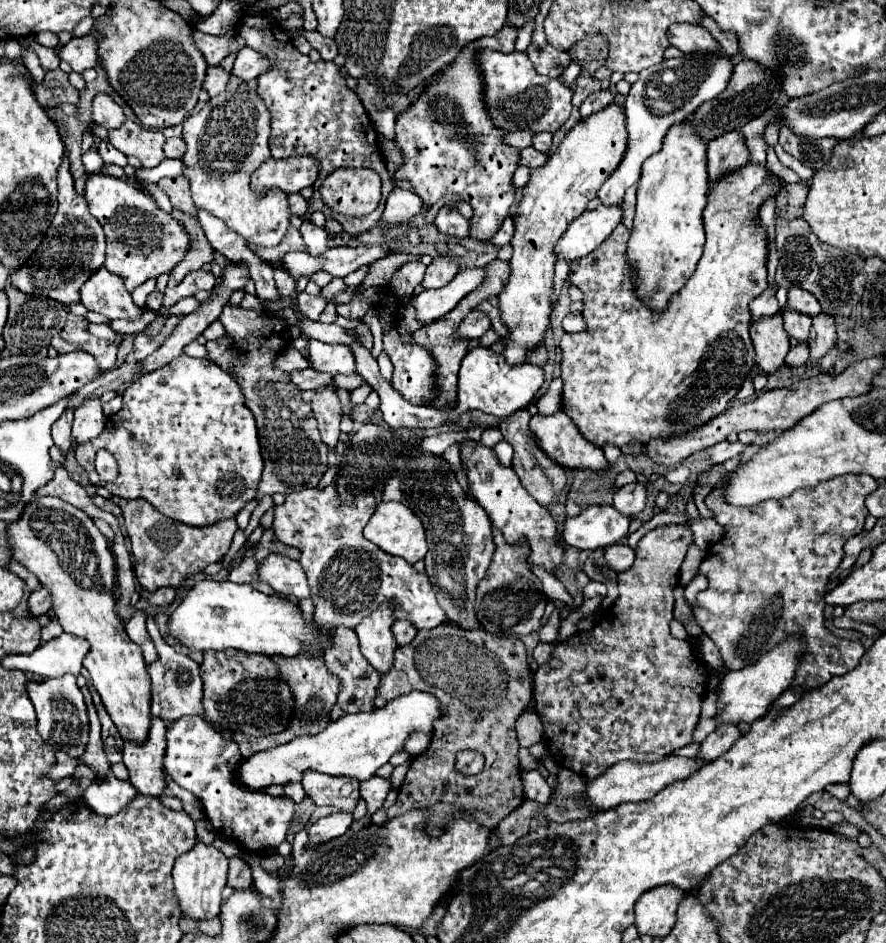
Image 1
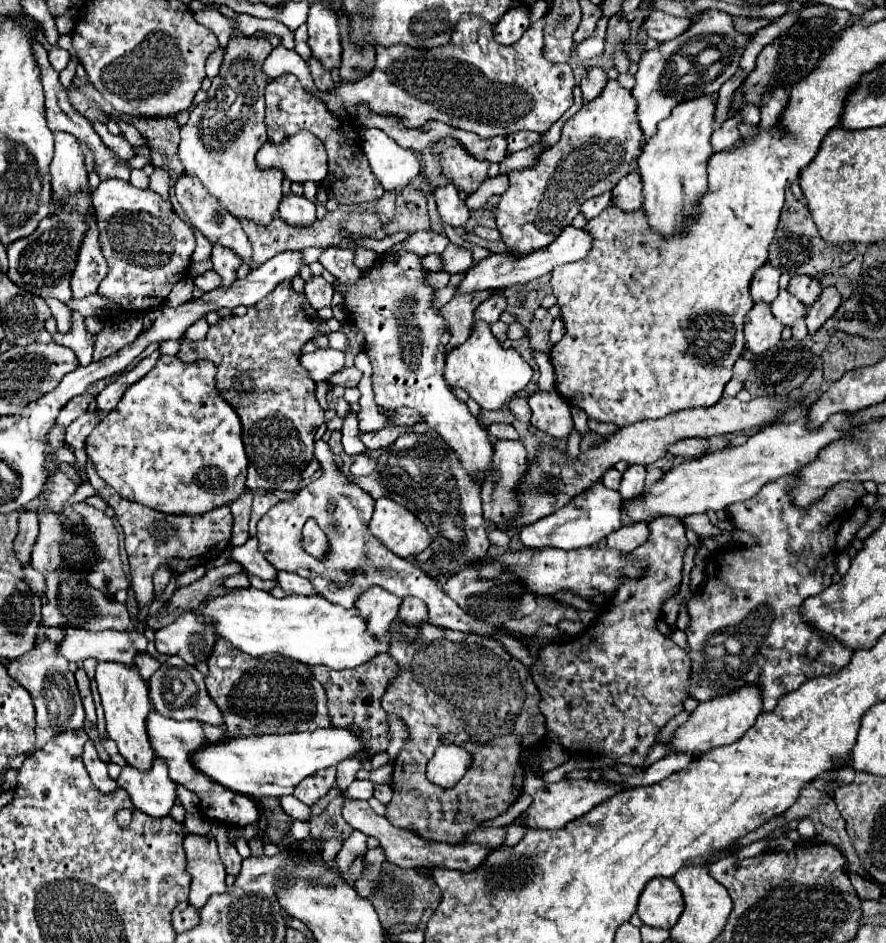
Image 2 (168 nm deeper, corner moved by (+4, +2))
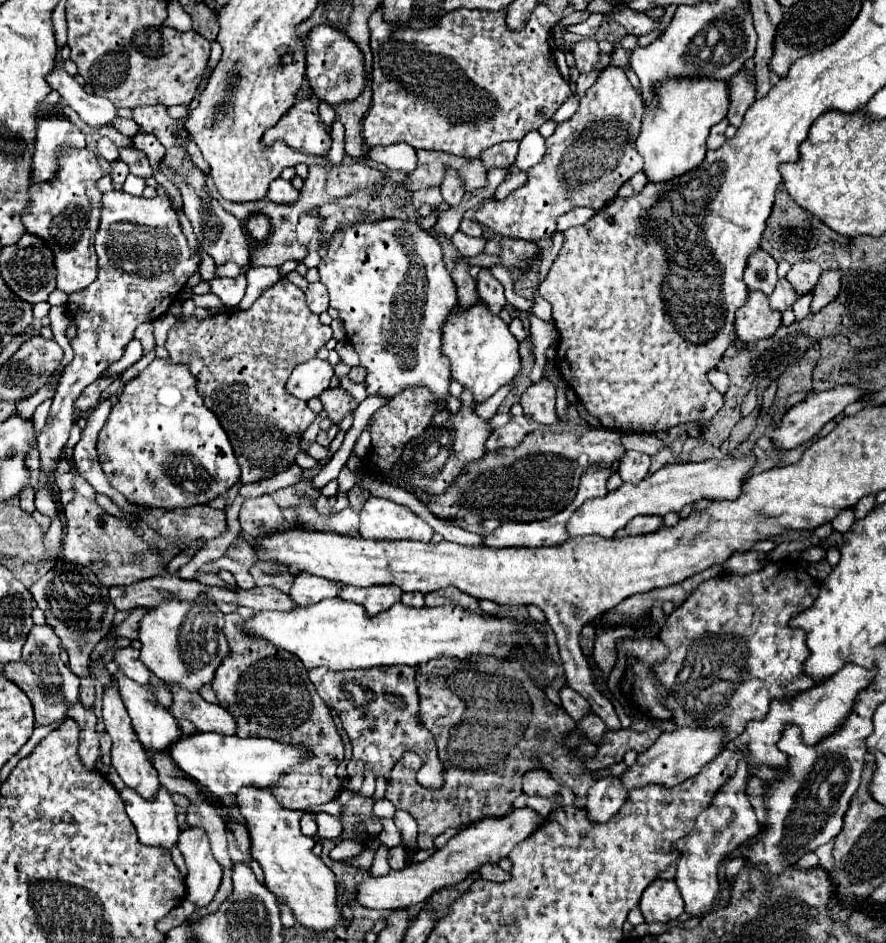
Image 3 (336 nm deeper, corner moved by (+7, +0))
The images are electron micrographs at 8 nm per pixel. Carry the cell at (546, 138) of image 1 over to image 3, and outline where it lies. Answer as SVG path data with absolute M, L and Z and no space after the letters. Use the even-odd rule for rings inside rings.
M501 142L499 146L491 146L487 150L483 150L483 154L479 156L485 170L491 168L505 168L511 166L517 158L517 142Z

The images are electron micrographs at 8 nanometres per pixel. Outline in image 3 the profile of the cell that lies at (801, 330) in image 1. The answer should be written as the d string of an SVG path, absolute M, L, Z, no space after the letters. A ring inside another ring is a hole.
M779 278L773 294L769 296L771 306L773 306L775 310L781 310L781 312L783 312L783 310L789 308L795 300L797 300L797 292L793 290L793 286L791 286L785 278Z

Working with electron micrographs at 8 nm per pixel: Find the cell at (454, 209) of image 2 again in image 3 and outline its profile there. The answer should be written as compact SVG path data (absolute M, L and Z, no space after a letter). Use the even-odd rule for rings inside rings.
M447 168L445 170L447 174L443 176L443 182L441 182L441 194L443 194L443 200L449 204L449 206L457 206L465 194L465 186L459 178L459 172L453 170L453 168Z

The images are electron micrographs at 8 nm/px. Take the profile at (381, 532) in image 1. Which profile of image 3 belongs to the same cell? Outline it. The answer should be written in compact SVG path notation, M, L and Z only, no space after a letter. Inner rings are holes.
M369 496L359 520L361 538L429 542L433 536L433 528L427 522L423 522L407 506L395 504L387 498Z

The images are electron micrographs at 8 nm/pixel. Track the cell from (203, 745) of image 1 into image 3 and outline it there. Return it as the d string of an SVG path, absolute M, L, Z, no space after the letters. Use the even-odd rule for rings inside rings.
M117 670L117 672L113 674L113 678L115 678L117 688L119 688L119 694L121 694L123 702L125 702L125 708L127 708L131 720L133 720L133 728L135 728L141 744L143 744L147 750L151 750L151 752L155 752L155 750L165 752L165 750L171 746L171 742L175 742L175 740L179 740L179 738L183 736L183 734L179 734L179 726L177 726L175 718L171 716L171 712L167 712L167 710L157 702L155 694L153 694L147 686L141 686L141 684L137 684L137 682L131 682L121 670Z

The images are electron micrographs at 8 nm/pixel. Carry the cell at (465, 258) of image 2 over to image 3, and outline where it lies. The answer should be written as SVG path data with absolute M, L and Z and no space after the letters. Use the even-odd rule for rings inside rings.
M457 230L457 232L453 234L453 244L455 244L455 248L457 248L463 256L467 256L467 258L473 258L473 256L481 254L483 248L485 248L485 242L487 242L485 238L467 236L467 234L463 234L461 230Z

